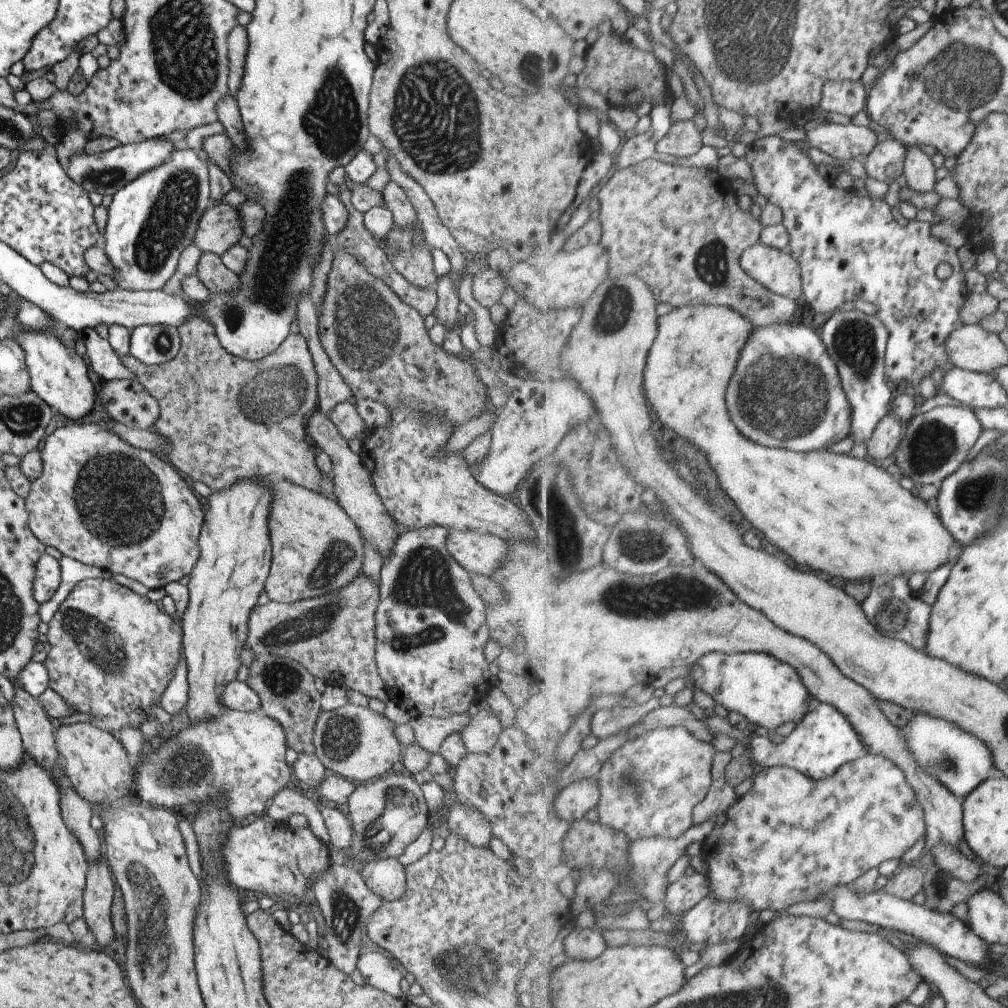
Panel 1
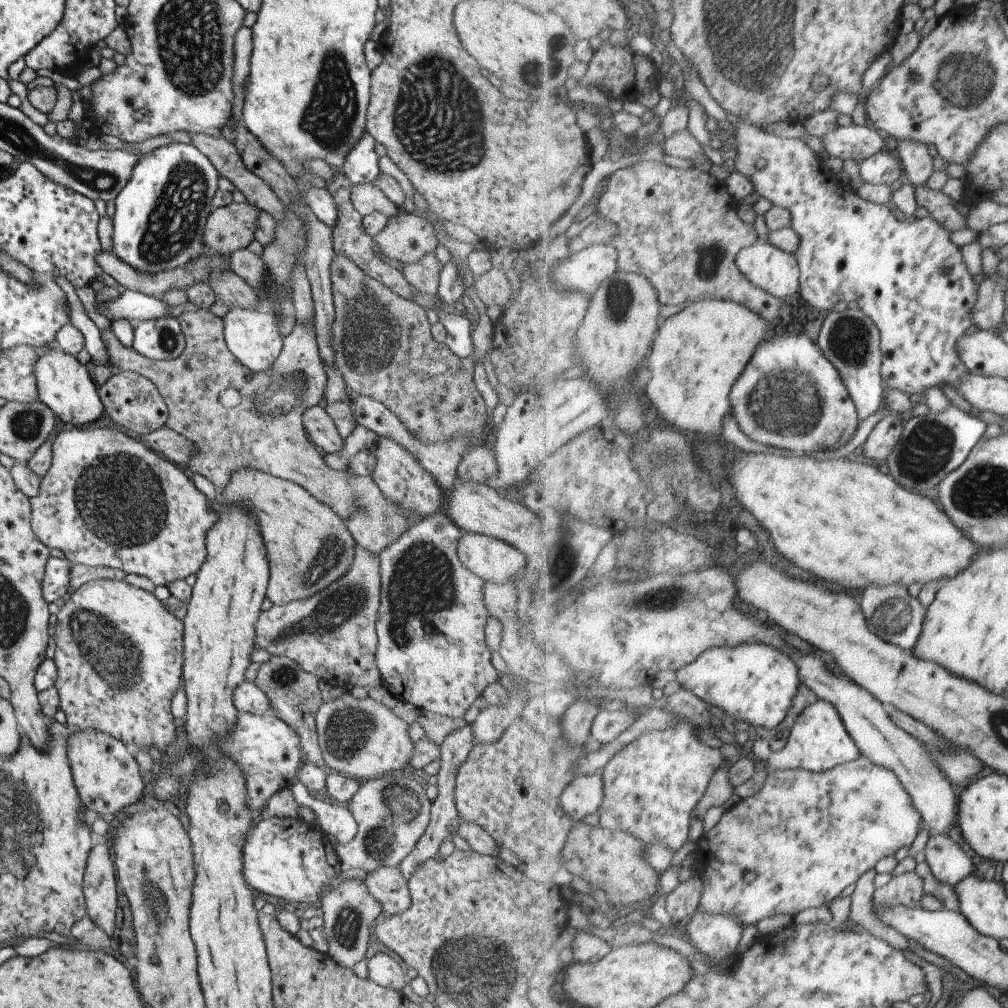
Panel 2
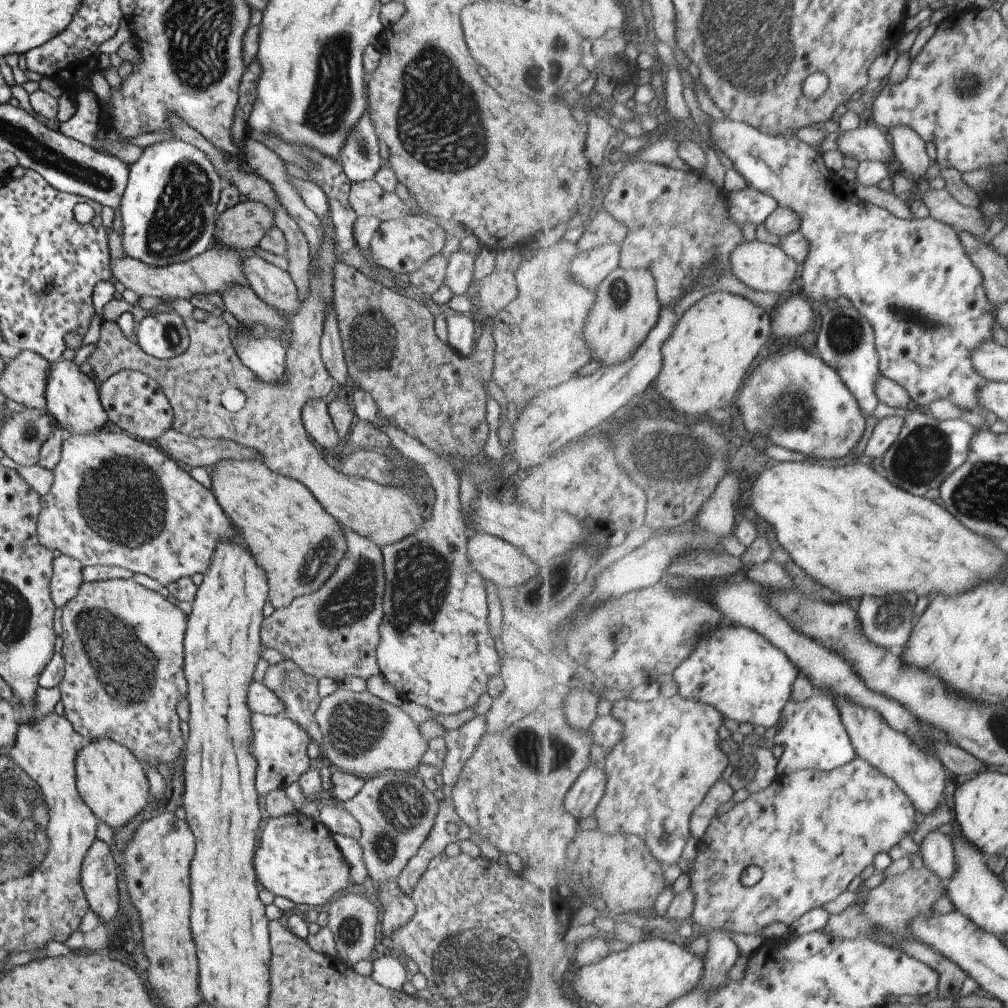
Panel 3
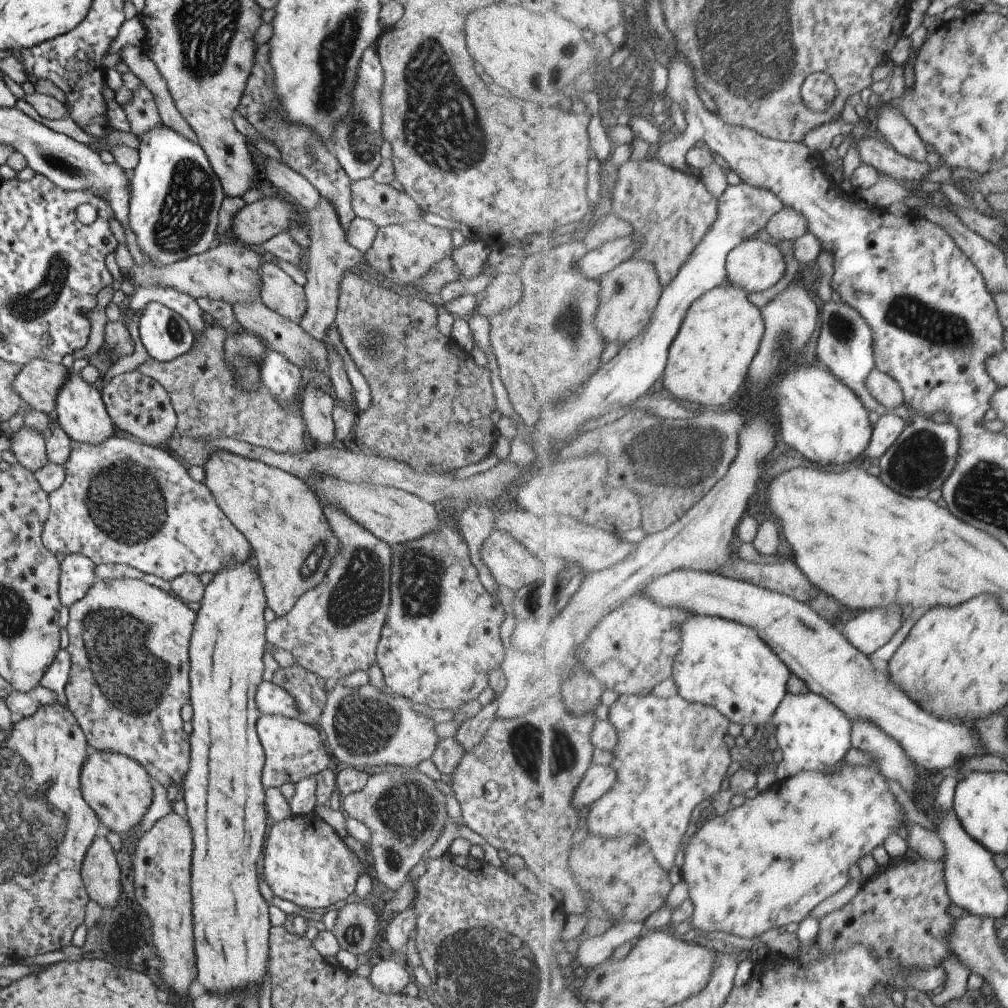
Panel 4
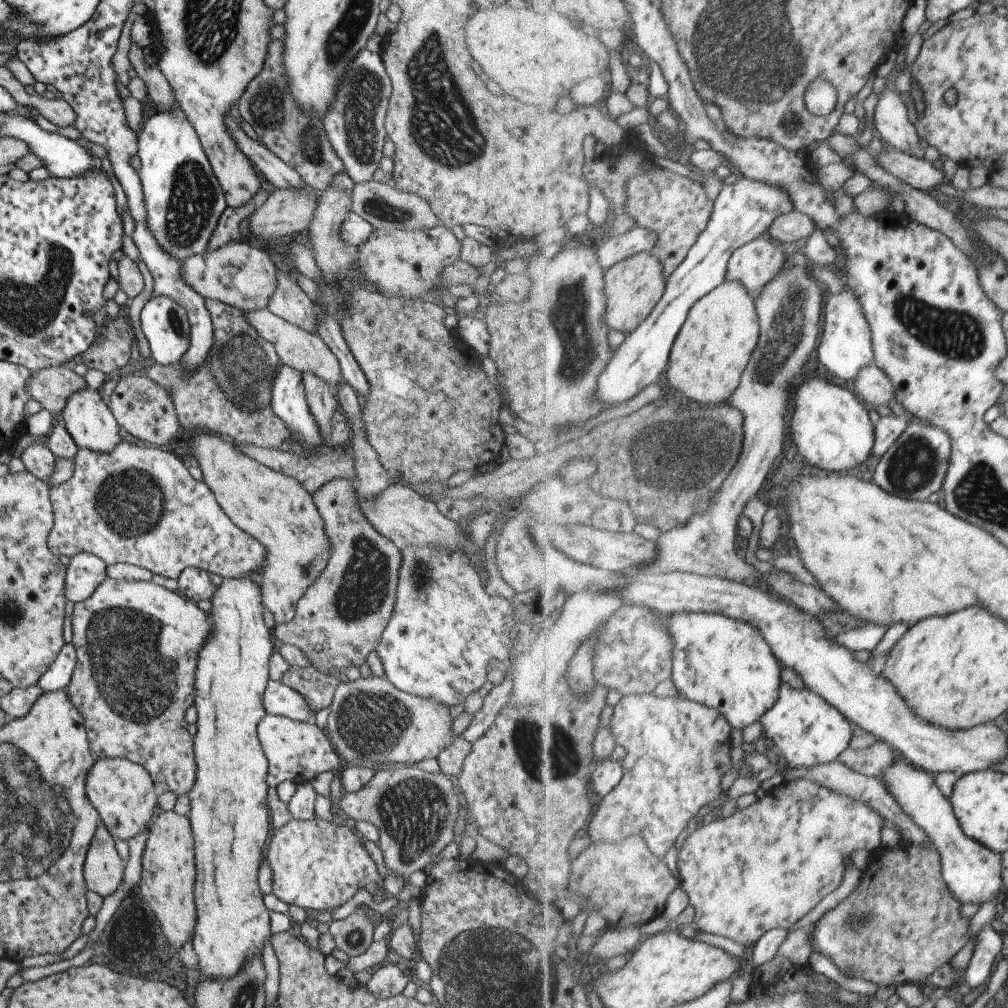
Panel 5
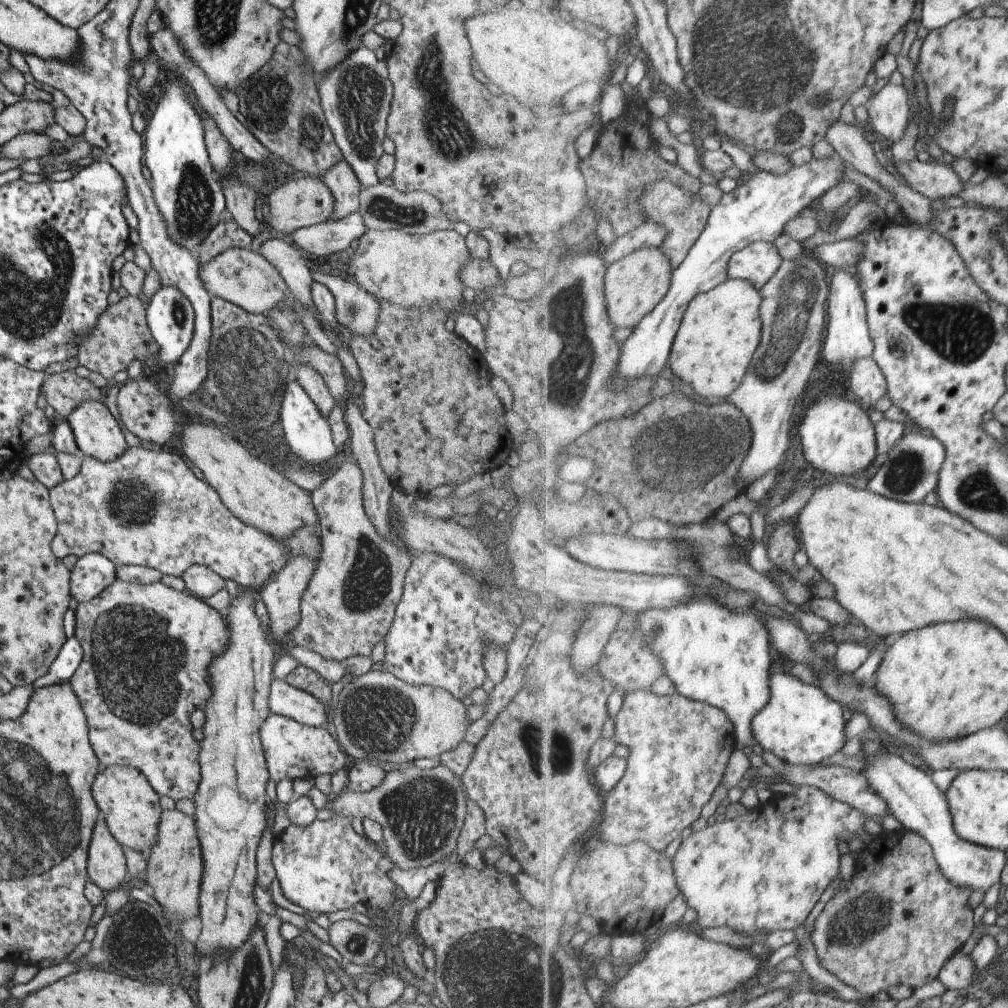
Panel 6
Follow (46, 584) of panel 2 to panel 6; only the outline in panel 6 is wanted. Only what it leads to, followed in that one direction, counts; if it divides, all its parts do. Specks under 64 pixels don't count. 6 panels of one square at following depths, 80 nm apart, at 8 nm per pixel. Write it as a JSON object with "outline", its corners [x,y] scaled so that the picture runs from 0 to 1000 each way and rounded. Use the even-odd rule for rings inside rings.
{"outline":[[[86,549],[76,554],[68,570],[70,592],[77,598],[95,592],[115,574],[115,562],[98,549]]]}

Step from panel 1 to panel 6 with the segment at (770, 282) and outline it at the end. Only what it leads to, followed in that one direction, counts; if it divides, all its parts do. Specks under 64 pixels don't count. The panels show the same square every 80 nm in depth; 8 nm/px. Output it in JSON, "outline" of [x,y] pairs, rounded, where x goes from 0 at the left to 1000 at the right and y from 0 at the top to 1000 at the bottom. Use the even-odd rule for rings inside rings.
{"outline":[[[749,239],[726,254],[722,274],[725,277],[743,277],[753,287],[771,272],[777,261],[778,257],[773,254],[768,241]]]}

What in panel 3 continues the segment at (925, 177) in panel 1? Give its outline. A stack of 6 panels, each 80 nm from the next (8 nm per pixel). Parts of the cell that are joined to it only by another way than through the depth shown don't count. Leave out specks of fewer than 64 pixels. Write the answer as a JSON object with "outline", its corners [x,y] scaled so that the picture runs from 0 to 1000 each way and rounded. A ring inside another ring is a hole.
{"outline":[[[891,123],[878,129],[884,137],[890,159],[900,169],[900,175],[915,185],[915,178],[926,162],[920,153],[919,139],[902,124]]]}

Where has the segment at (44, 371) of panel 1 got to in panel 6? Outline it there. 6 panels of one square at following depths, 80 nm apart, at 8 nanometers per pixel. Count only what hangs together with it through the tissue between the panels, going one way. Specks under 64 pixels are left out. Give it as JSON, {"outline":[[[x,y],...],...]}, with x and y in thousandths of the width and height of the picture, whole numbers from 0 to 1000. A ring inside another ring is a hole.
{"outline":[[[84,398],[63,415],[70,424],[77,448],[100,458],[112,457],[125,445],[122,431],[101,398]]]}

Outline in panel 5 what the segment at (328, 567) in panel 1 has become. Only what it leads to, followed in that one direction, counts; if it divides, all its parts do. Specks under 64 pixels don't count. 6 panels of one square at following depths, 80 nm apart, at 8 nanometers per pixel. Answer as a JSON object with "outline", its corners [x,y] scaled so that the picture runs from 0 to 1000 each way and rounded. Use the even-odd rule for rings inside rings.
{"outline":[[[194,429],[185,437],[188,440],[188,448],[200,468],[200,477],[212,490],[219,506],[230,519],[264,544],[264,553],[255,572],[260,601],[262,605],[269,607],[273,621],[286,618],[291,613],[295,595],[322,563],[326,552],[326,541],[323,538],[319,514],[316,512],[309,490],[292,474],[269,466],[262,460],[247,454],[227,436],[213,430]]]}

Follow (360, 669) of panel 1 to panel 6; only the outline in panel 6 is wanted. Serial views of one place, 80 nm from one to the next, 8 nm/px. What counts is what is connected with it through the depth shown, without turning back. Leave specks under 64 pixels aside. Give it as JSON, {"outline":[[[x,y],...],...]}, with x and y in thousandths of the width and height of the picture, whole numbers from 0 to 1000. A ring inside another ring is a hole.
{"outline":[[[346,450],[341,458],[308,490],[314,511],[314,528],[318,548],[304,584],[298,593],[298,615],[285,629],[287,638],[306,643],[321,654],[340,655],[344,651],[366,650],[368,643],[381,635],[394,598],[399,577],[409,557],[408,549],[392,544],[372,528],[359,501],[359,468]]]}

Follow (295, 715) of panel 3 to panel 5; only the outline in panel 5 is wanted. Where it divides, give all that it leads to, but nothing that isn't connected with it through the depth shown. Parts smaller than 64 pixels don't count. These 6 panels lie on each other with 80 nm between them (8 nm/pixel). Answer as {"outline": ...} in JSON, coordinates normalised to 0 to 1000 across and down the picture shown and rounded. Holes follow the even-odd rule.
{"outline":[[[287,662],[277,676],[294,685],[313,708],[327,700],[334,674],[311,662]]]}

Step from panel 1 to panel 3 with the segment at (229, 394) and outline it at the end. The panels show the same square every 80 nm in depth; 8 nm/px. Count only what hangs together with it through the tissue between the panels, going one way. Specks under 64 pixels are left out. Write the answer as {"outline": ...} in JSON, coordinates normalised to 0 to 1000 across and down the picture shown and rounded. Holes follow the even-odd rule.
{"outline":[[[325,214],[316,217],[320,224],[320,236],[316,242],[316,250],[311,256],[309,266],[306,266],[307,272],[307,290],[305,296],[300,300],[297,309],[289,313],[289,337],[282,342],[283,346],[283,373],[281,377],[275,379],[261,379],[257,377],[251,369],[238,361],[235,353],[226,335],[227,323],[219,314],[206,312],[202,318],[194,318],[190,313],[182,315],[182,323],[186,327],[187,343],[178,353],[170,356],[151,357],[140,349],[137,343],[131,337],[126,337],[125,333],[120,331],[118,322],[115,319],[101,318],[98,327],[98,335],[94,339],[94,347],[85,351],[86,361],[90,364],[93,374],[99,379],[108,375],[110,371],[120,367],[136,367],[144,373],[155,377],[160,389],[168,399],[168,405],[171,405],[172,420],[171,426],[175,429],[182,430],[188,434],[201,434],[206,436],[217,436],[233,440],[237,440],[241,444],[249,444],[259,452],[259,460],[269,468],[295,476],[301,480],[310,492],[316,498],[316,501],[324,508],[337,522],[346,524],[348,528],[368,536],[372,542],[381,543],[386,539],[393,538],[414,528],[414,524],[420,518],[420,507],[422,502],[416,502],[416,498],[412,498],[412,494],[408,492],[408,488],[395,485],[394,483],[382,482],[362,476],[362,474],[352,474],[352,472],[344,472],[334,468],[332,464],[328,464],[319,450],[313,445],[313,442],[307,437],[303,429],[299,417],[299,405],[303,399],[313,397],[314,395],[326,396],[328,391],[333,387],[332,380],[328,373],[322,368],[316,349],[316,335],[318,335],[318,323],[320,323],[320,315],[324,312],[324,308],[329,304],[330,288],[328,288],[328,264],[335,260],[330,250],[330,224]],[[193,377],[195,377],[195,385],[197,389],[193,389]],[[209,377],[223,377],[219,383],[231,383],[233,387],[237,387],[243,392],[243,401],[239,407],[235,409],[226,409],[219,403],[219,389],[201,389],[201,385],[209,385]]]}

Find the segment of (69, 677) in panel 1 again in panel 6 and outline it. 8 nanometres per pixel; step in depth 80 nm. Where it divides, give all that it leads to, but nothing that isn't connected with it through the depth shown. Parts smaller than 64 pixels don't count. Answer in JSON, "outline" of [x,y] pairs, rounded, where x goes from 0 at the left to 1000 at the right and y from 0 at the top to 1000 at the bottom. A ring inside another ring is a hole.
{"outline":[[[115,573],[95,592],[75,601],[73,616],[73,632],[80,640],[81,654],[67,676],[84,709],[87,733],[97,757],[136,763],[157,790],[168,790],[173,795],[189,792],[197,776],[197,738],[189,730],[186,710],[207,692],[203,669],[207,655],[224,646],[228,629],[221,607],[159,576],[141,580]]]}

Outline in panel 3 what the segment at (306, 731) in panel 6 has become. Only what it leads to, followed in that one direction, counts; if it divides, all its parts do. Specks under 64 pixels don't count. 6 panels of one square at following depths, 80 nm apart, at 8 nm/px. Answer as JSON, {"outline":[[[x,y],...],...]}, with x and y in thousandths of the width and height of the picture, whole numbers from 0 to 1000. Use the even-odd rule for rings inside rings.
{"outline":[[[250,707],[247,710],[247,724],[249,724],[247,746],[255,756],[251,776],[257,796],[262,794],[263,788],[275,783],[282,784],[287,778],[294,776],[303,764],[313,760],[312,754],[308,755],[305,751],[307,730],[293,716],[289,716],[282,707],[273,709]]]}

